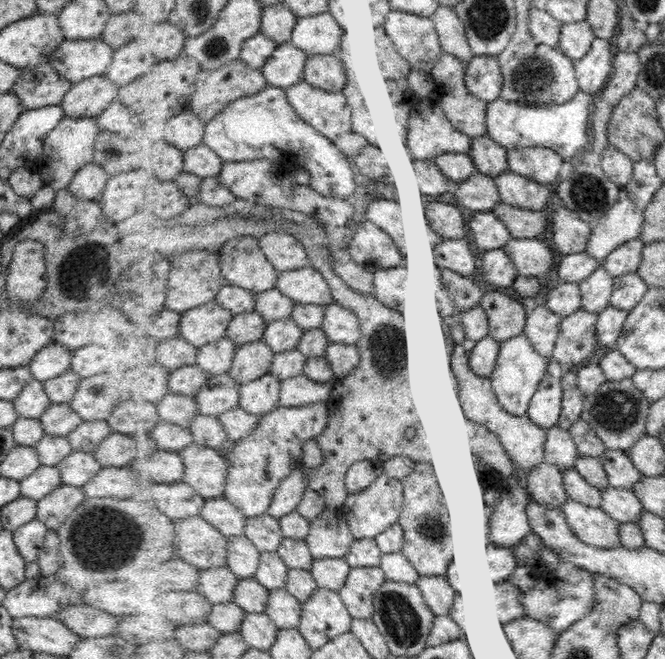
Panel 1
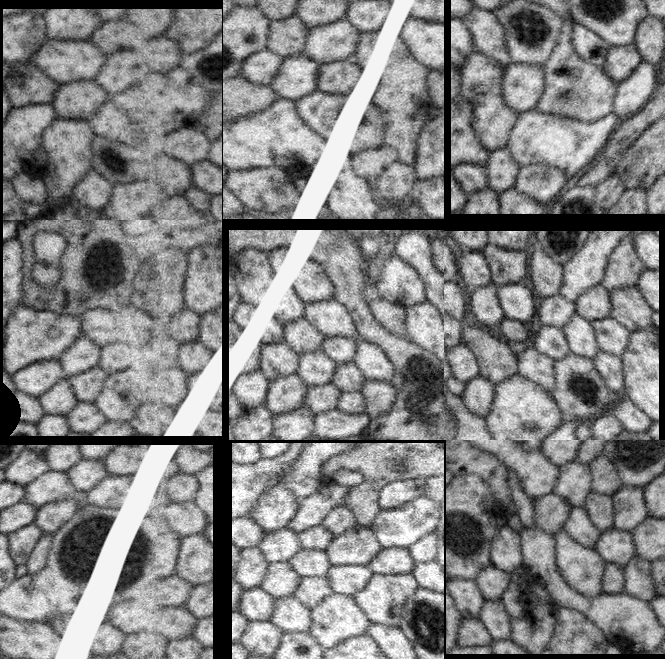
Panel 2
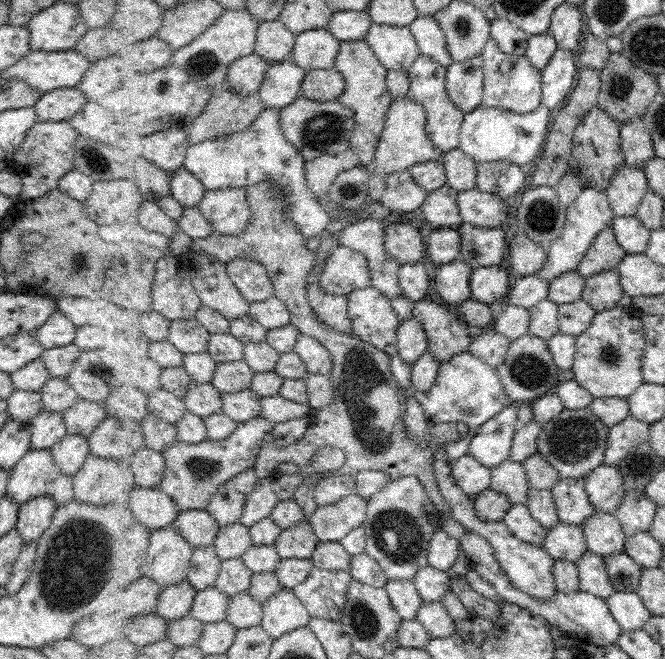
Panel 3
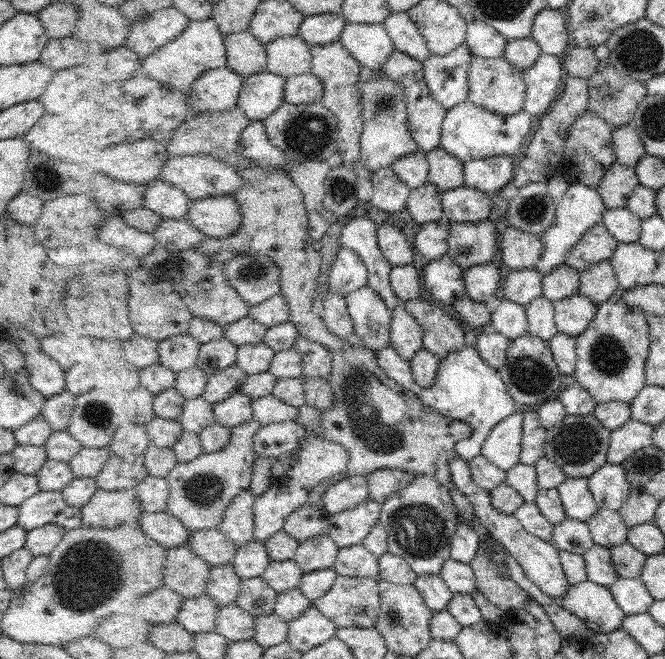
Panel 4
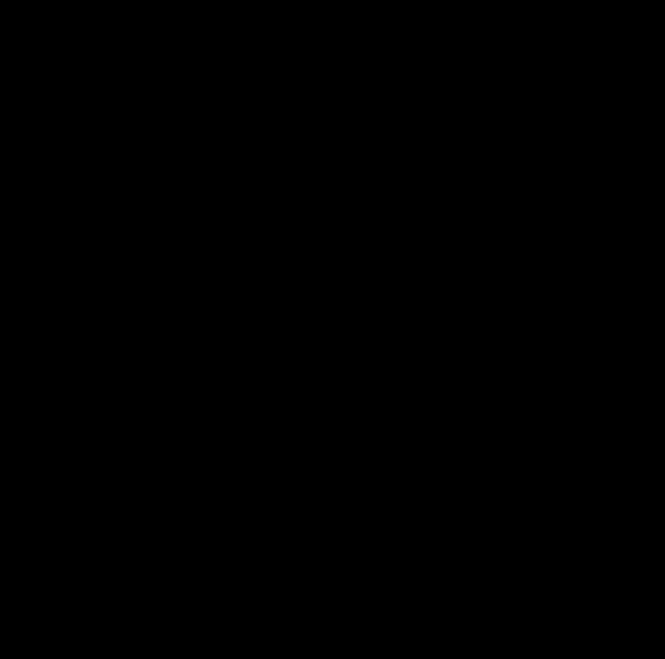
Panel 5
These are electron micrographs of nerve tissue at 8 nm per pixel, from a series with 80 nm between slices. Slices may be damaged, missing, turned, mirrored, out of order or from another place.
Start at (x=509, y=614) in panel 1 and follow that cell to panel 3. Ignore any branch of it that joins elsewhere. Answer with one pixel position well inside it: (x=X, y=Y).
(x=433, y=616)

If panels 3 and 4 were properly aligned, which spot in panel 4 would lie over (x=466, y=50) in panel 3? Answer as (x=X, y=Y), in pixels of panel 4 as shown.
(x=444, y=49)

